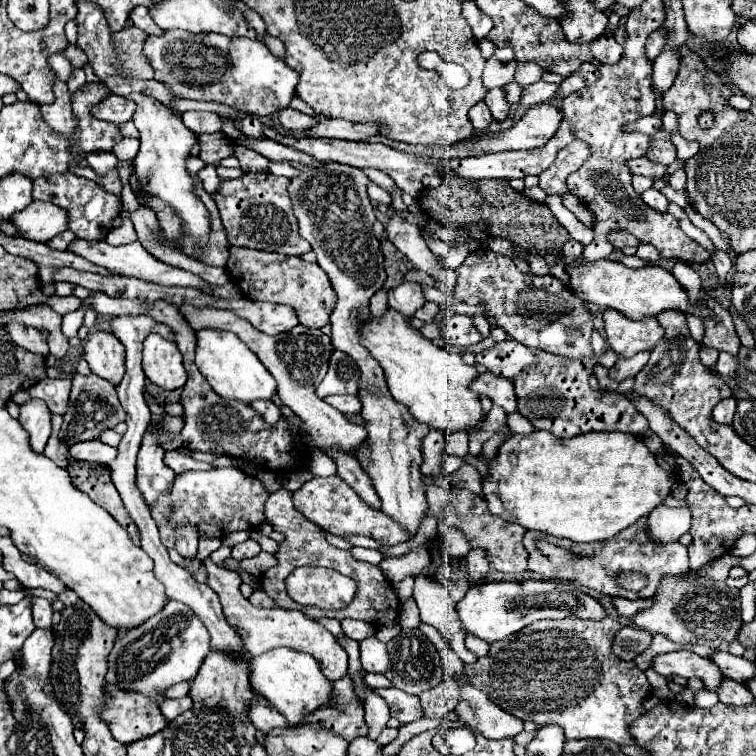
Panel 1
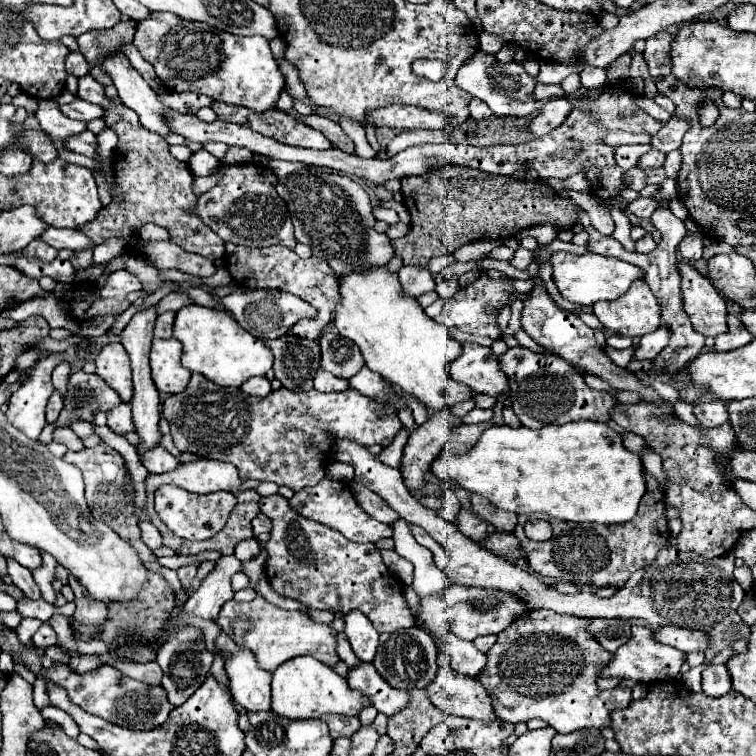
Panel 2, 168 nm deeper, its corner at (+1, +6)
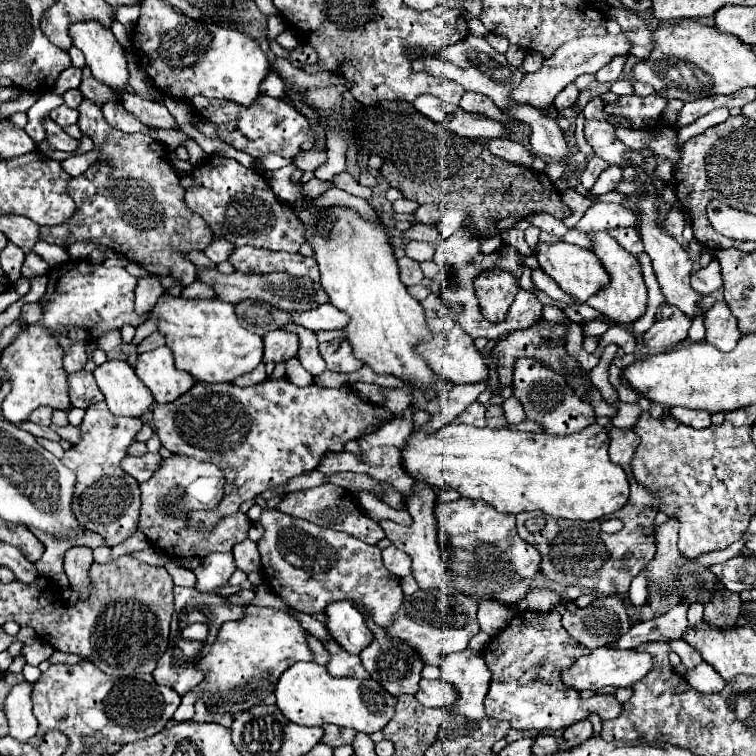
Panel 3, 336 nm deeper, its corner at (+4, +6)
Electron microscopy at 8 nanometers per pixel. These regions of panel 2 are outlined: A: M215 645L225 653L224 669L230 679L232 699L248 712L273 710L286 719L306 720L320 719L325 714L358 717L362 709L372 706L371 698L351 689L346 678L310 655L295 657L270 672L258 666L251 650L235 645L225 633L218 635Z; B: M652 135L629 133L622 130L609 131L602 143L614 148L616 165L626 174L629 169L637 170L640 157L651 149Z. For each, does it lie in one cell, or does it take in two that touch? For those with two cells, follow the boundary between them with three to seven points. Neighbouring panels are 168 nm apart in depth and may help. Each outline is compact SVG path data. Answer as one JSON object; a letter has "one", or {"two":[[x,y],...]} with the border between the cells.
{"A":{"two":[[272,672],[270,682],[271,709]]},"B":{"two":[[649,144],[624,143],[614,148]]}}

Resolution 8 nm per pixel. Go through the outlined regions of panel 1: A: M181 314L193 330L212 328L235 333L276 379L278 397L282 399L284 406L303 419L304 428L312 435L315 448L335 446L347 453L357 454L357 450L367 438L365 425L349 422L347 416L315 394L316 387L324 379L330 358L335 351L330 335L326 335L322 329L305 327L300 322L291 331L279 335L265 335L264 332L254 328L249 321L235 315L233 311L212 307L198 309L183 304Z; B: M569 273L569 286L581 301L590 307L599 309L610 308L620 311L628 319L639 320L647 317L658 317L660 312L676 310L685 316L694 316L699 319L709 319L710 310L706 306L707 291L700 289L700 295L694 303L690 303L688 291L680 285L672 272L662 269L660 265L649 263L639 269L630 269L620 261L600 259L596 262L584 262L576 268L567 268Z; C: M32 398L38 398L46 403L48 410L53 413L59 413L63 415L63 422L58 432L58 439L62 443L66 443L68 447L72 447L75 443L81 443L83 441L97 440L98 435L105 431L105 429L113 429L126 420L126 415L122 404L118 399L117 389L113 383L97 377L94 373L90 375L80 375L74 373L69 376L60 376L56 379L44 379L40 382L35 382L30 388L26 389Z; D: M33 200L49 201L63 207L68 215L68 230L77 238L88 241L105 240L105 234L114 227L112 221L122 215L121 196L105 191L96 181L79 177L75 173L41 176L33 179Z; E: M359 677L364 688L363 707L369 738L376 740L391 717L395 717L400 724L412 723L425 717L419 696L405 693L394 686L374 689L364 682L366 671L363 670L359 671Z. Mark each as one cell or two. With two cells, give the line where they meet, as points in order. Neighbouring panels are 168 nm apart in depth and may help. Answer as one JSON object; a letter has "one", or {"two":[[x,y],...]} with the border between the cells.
{"A":"one","B":"one","C":{"two":[[71,377],[68,404],[63,415]]},"D":"one","E":{"two":[[375,689],[384,699],[391,716]]}}

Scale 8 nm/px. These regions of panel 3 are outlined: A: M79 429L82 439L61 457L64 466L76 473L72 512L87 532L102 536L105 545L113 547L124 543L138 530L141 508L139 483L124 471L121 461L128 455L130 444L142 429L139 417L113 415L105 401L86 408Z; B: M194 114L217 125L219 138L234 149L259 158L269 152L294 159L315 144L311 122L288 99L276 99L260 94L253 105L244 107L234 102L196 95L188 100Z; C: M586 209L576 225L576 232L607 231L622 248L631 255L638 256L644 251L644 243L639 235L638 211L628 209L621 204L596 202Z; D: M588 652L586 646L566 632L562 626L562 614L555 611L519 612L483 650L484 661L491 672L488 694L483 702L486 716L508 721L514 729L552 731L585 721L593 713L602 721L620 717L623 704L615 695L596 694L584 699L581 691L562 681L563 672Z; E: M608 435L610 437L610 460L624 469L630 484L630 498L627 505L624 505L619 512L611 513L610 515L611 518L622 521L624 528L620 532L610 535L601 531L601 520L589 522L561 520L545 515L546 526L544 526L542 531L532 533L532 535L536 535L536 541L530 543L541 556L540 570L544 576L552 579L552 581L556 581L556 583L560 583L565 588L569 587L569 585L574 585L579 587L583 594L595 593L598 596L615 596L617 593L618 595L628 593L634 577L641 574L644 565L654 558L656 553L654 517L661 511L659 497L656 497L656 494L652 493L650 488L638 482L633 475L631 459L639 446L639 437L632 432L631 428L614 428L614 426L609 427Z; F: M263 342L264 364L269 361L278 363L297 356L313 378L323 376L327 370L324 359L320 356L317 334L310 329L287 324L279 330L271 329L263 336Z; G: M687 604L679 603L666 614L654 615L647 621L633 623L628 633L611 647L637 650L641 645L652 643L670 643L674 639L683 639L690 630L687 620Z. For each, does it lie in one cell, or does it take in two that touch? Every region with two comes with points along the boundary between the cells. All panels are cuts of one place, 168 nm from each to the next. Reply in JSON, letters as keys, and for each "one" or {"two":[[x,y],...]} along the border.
{"A":"one","B":"one","C":{"two":[[635,226],[618,225],[606,230]]},"D":"one","E":"one","F":{"two":[[282,329],[291,330],[298,335],[299,346],[297,348],[297,355]]},"G":"one"}

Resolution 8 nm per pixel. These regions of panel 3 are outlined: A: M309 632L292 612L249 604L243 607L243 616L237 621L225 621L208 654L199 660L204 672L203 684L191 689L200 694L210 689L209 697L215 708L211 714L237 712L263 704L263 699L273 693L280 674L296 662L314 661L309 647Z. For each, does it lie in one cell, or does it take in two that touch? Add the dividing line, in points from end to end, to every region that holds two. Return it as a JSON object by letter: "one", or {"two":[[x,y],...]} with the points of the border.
{"A":"one"}

